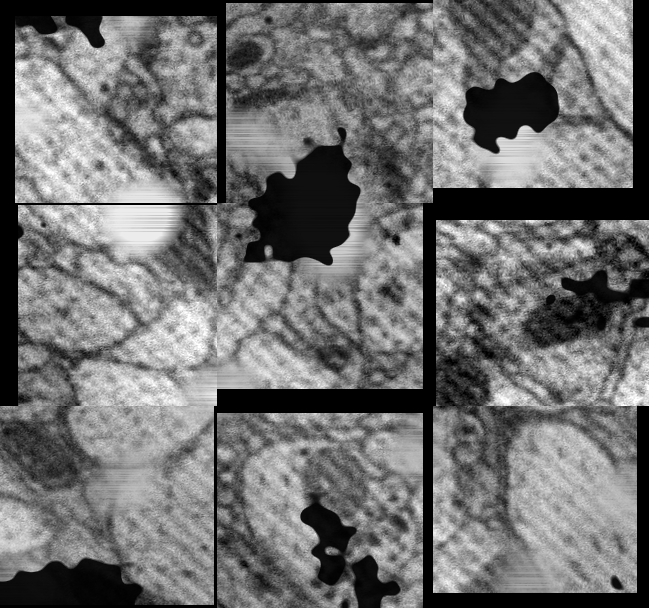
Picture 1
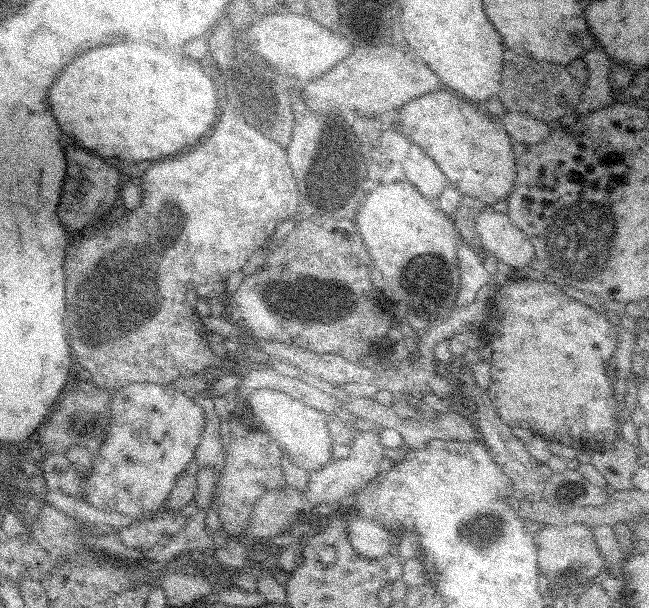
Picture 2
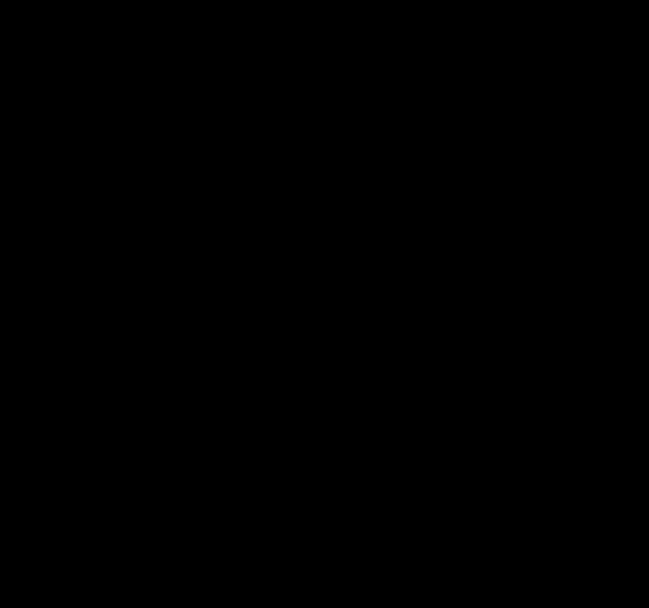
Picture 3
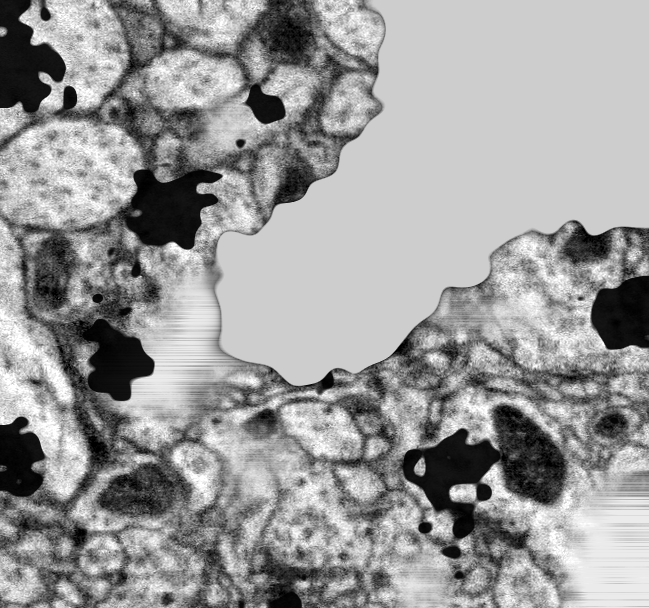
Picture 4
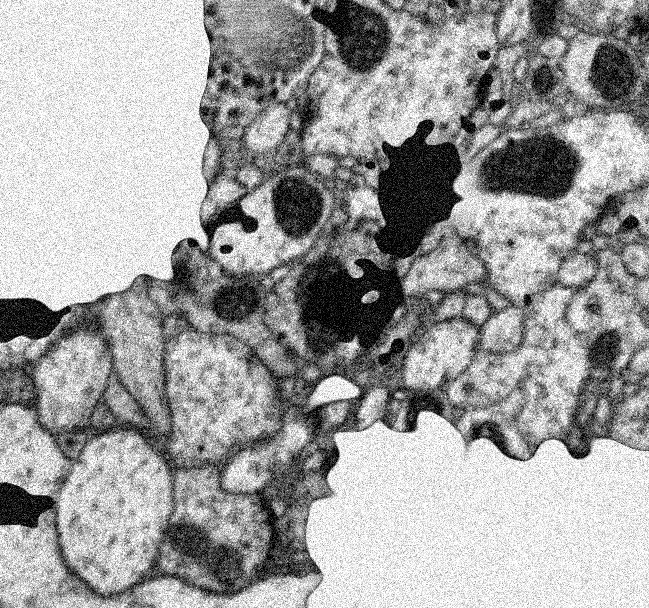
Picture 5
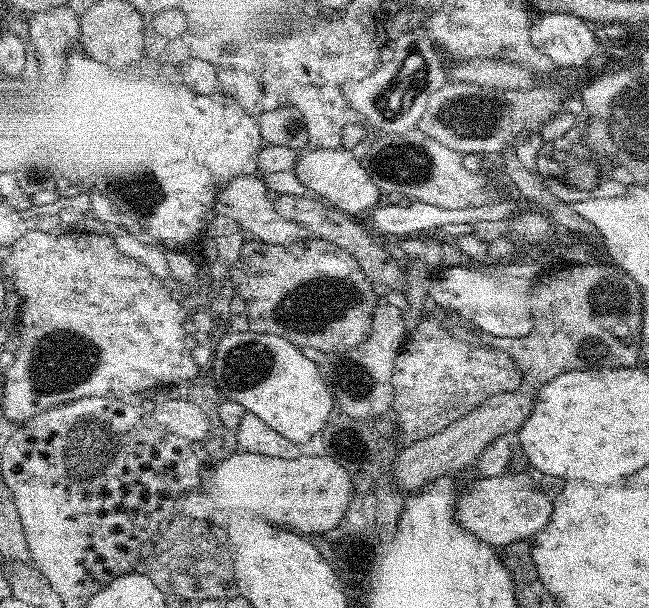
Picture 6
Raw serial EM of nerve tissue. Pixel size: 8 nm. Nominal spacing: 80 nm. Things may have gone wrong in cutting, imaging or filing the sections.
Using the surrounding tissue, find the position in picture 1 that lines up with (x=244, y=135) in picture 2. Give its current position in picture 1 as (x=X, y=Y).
(x=38, y=414)

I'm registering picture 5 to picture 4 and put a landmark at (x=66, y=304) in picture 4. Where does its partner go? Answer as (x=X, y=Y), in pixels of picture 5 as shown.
(x=236, y=547)

